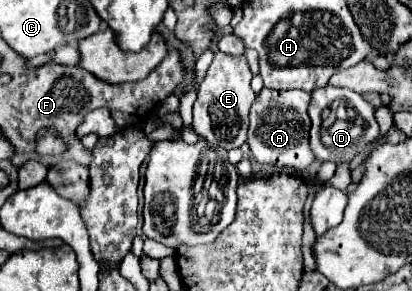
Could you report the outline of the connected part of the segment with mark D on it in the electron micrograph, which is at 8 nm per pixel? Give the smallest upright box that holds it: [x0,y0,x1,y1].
[309,85,379,165]

